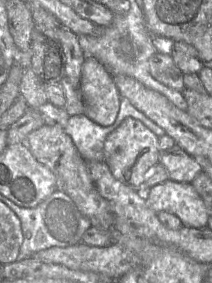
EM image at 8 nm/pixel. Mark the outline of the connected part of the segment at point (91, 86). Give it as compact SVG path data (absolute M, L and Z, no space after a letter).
M90 55L84 57L80 89L84 114L99 125L111 125L118 114L121 95L113 75Z

